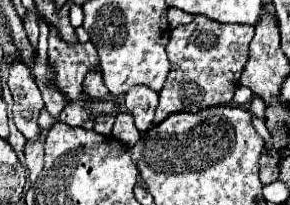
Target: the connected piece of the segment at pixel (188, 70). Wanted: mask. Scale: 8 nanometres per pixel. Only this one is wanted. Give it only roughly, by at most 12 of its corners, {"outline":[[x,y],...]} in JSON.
{"outline":[[208,16],[174,28],[154,124],[230,104],[254,36]]}

